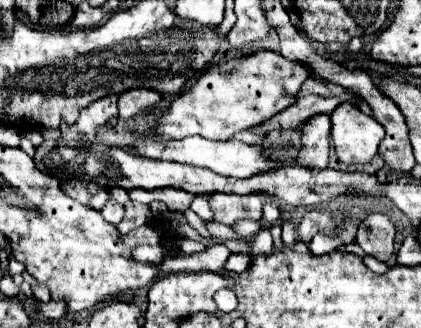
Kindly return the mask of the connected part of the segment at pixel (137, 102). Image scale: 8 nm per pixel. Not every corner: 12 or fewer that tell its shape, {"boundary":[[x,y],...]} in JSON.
{"boundary":[[131,88],[119,96],[119,116],[145,114],[159,92]]}

